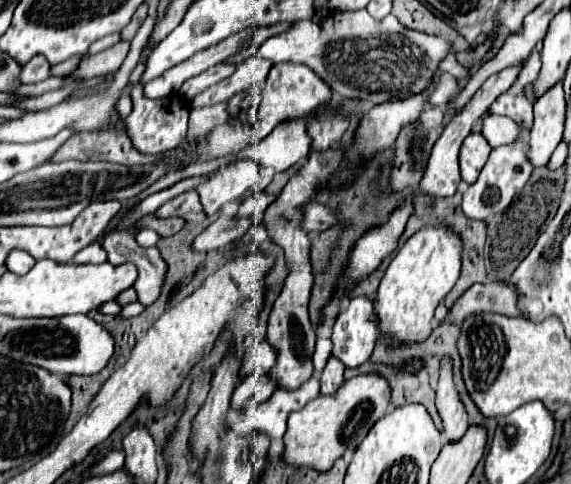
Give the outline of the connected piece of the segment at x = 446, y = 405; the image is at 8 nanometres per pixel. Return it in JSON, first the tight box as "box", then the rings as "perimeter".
{"box":[437,355,469,443],"perimeter":[[[449,355],[441,359],[441,377],[437,385],[437,411],[443,419],[443,431],[445,431],[445,443],[459,439],[465,429],[469,427],[469,415],[467,409],[459,397],[459,391],[453,381],[453,361]]]}

